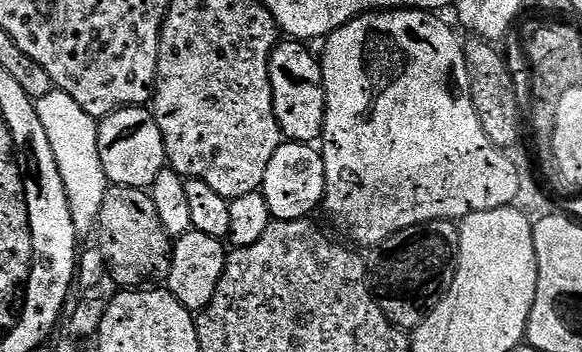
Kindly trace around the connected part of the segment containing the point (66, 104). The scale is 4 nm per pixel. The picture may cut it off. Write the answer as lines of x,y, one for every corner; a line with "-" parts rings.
57,87
51,88
48,95
34,101
34,116
44,135
48,135
58,174
64,183
64,195
72,211
72,223
79,234
86,235
89,229
91,232
98,224
100,206
104,204
104,195
108,188
104,163
100,163
98,121
88,115
88,111
84,111
84,107
80,107
80,103
72,99
72,95

